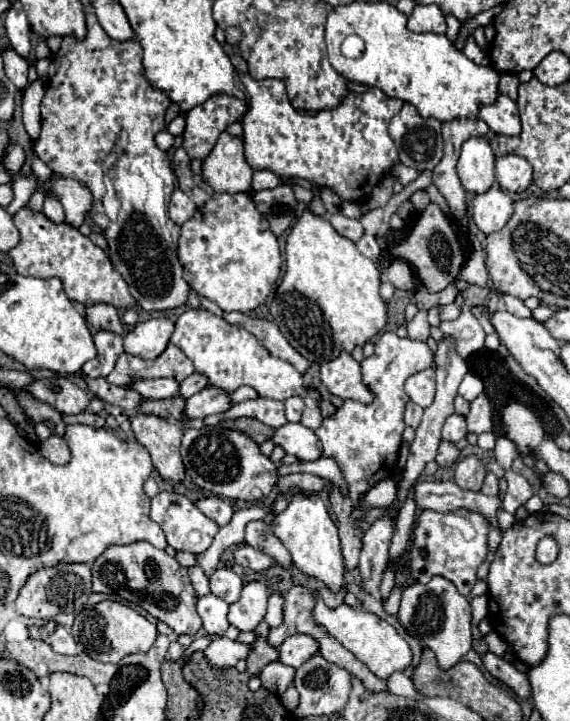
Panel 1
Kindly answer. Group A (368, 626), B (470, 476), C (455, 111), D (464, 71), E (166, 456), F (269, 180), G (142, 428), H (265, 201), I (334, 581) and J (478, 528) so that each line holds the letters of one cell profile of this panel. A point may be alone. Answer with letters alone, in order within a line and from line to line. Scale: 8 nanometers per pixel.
A
B
C D
E G
F
H
I
J

